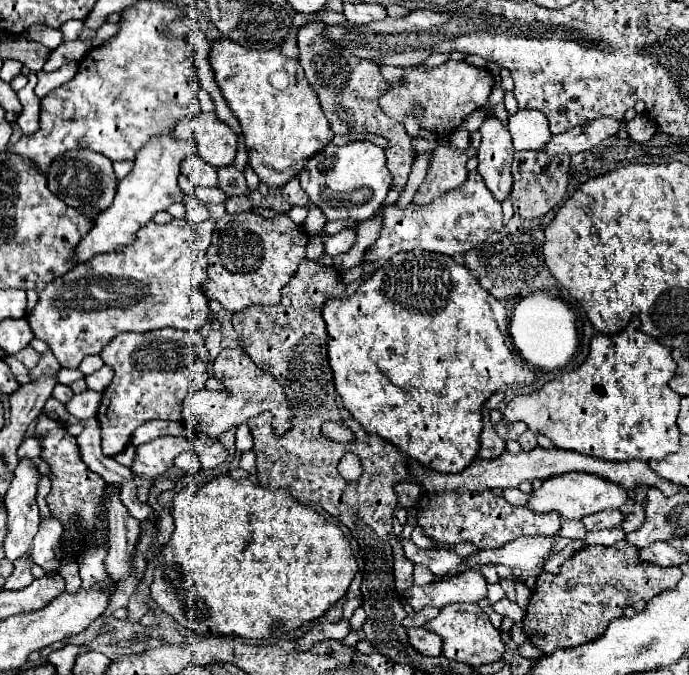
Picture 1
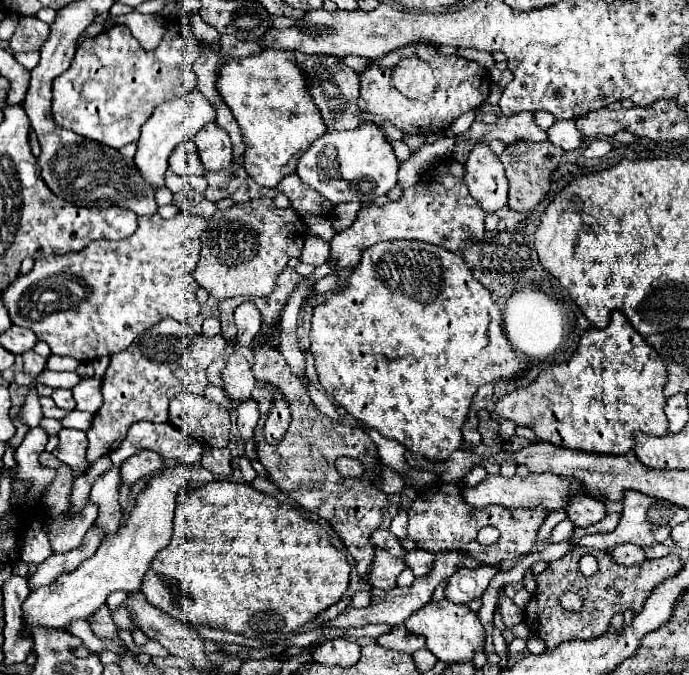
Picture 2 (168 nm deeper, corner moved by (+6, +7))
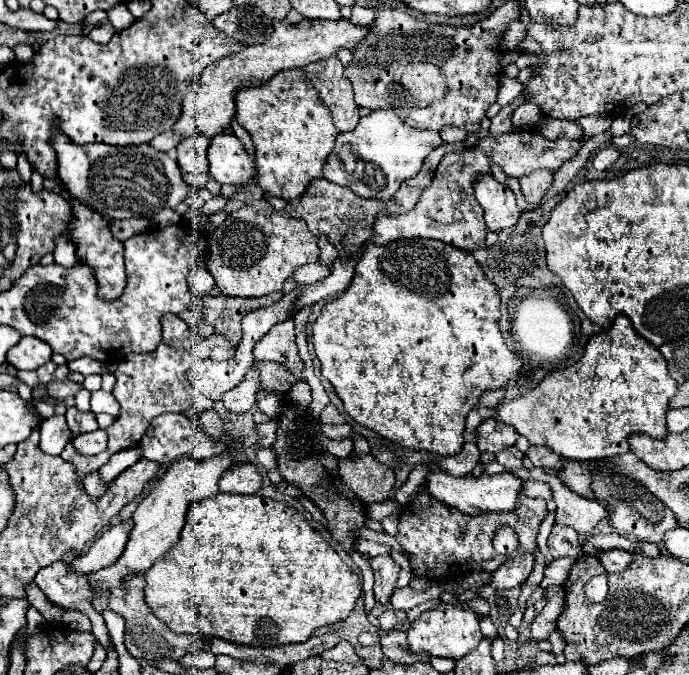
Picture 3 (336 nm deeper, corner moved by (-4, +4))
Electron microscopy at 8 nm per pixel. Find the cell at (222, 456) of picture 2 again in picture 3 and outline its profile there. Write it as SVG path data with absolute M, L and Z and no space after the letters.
M234 463L220 479L220 491L256 495L260 491L262 477L252 463Z

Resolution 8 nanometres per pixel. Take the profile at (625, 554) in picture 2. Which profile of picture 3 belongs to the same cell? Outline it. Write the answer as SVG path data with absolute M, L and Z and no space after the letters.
M610 549L610 551L604 551L598 557L598 561L602 563L606 573L620 573L630 565L632 555L628 551L622 551L622 549Z

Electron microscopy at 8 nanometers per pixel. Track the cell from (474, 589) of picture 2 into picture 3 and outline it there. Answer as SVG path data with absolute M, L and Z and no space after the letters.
M522 553L492 573L492 585L496 589L512 589L516 585L522 585L526 577L532 573L534 567L534 553Z

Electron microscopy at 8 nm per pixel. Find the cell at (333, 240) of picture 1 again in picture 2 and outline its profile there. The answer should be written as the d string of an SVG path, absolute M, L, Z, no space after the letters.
M308 236L304 242L304 250L300 260L306 264L320 266L330 256L330 242L324 242L320 236Z

